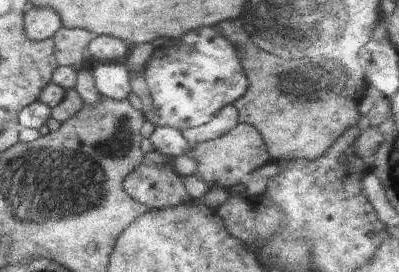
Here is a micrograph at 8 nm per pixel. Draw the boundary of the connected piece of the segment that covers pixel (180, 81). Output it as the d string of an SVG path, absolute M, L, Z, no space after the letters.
M217 28L191 30L179 38L177 46L159 48L153 52L143 69L145 82L150 90L151 108L144 113L155 127L173 127L183 132L185 129L207 124L224 106L232 105L247 90L247 75L236 46L223 38Z

